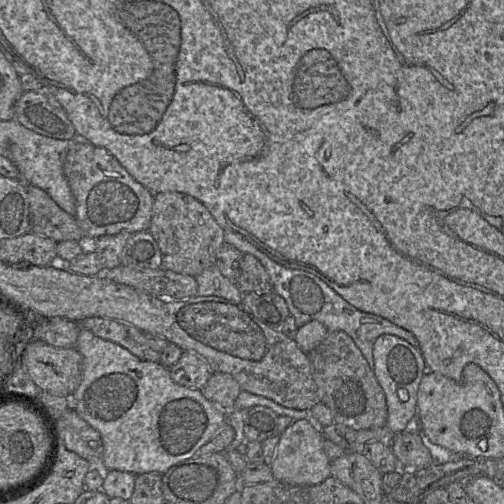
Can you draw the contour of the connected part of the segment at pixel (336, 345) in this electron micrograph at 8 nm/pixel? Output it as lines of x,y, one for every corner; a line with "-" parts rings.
342,331
328,332
323,341
307,355
313,378
321,388
322,403
330,409
333,422
355,431
385,426
385,393
367,360
349,335

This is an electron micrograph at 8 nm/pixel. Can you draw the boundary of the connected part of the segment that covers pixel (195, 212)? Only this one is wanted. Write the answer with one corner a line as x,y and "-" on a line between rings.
180,192
154,194
148,230
161,250
161,268
190,276
198,276
216,265
216,254
225,242
224,230
207,208
194,197

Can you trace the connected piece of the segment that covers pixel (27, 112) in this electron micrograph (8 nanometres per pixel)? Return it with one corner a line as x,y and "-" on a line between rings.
45,86
22,93
15,107
15,118
25,128
43,136
71,140
76,130
66,111

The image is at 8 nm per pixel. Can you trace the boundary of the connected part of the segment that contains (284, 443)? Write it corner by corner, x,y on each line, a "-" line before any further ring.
298,419
280,435
270,469
274,479
290,485
316,485
330,474
330,463
323,447
323,435
311,419

